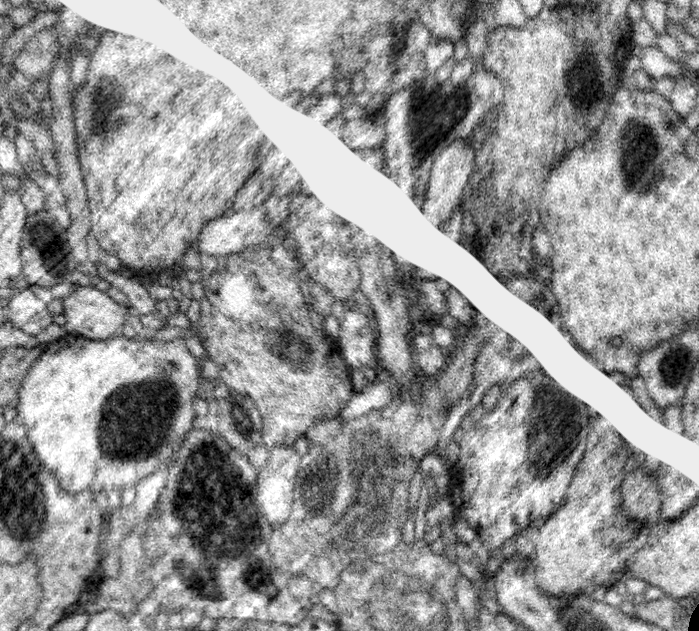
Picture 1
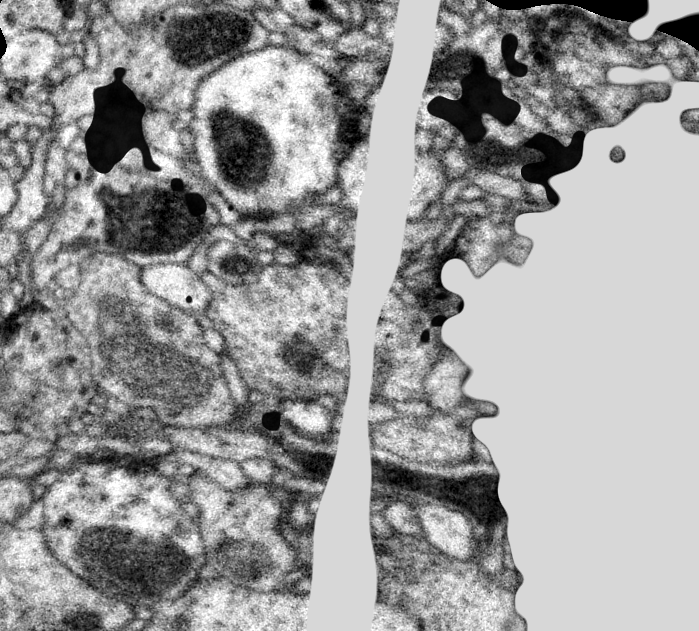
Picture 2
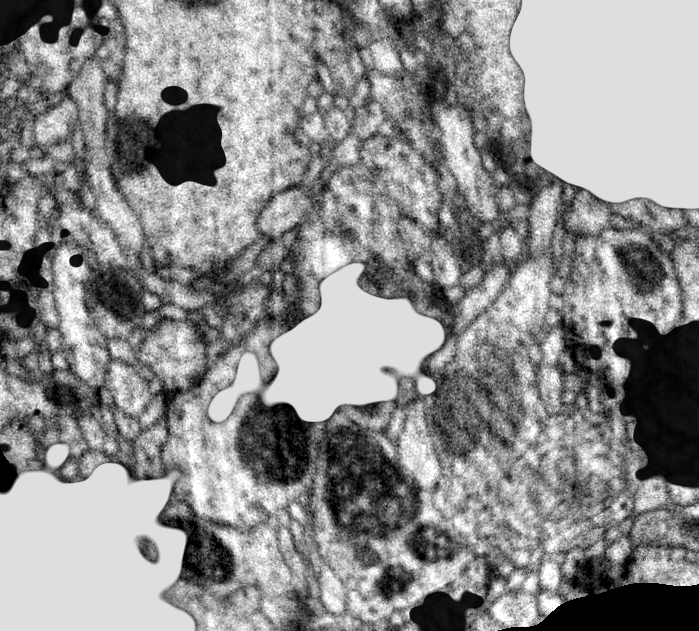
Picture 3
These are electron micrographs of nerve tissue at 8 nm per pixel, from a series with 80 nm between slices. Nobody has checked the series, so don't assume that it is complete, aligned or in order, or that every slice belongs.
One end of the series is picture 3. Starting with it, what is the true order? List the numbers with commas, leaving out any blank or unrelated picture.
3, 1, 2

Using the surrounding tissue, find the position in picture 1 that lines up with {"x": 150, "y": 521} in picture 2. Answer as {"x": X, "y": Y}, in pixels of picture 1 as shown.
{"x": 508, "y": 440}

